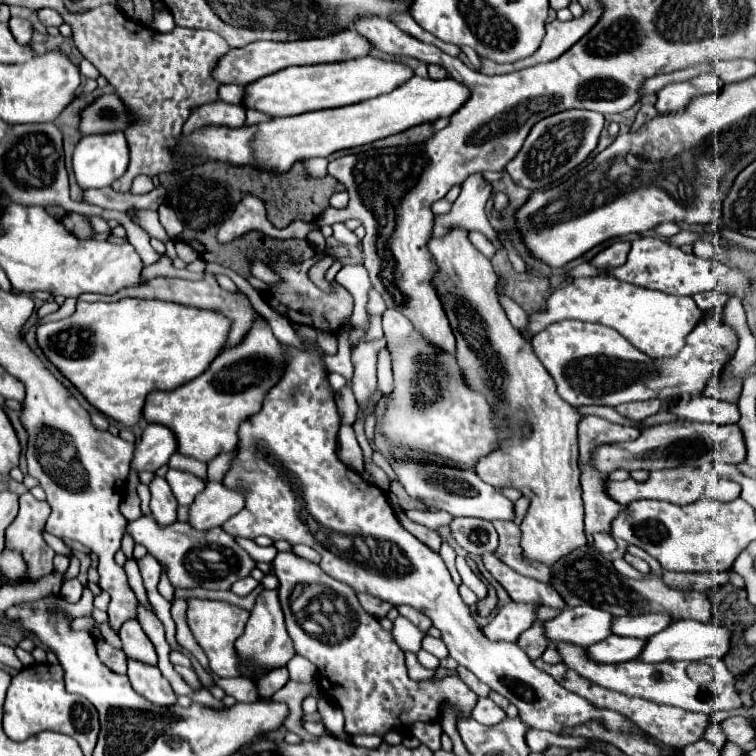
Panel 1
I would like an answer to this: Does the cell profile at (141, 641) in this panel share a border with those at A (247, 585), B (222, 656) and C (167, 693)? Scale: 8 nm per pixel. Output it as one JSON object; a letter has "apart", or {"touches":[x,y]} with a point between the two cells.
{"A":"apart","B":"apart","C":{"touches":[142,662]}}

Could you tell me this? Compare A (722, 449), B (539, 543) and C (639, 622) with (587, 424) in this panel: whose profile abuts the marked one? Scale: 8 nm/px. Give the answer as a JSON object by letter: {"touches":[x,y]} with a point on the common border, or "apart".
{"A":{"touches":[608,441]},"B":{"touches":[577,437]},"C":"apart"}

